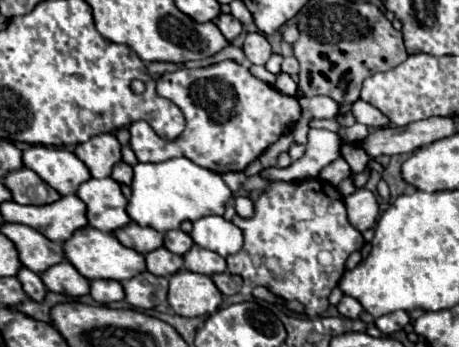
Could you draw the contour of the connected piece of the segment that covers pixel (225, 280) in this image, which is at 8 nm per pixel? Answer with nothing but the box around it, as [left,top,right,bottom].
[212,271,242,295]

